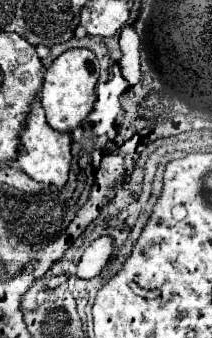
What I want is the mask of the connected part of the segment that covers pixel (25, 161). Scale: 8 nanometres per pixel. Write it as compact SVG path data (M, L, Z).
M39 98L33 100L33 116L29 116L29 128L25 130L25 134L21 138L21 152L17 154L19 168L29 178L33 178L37 182L63 188L67 184L67 178L69 178L71 158L73 158L71 156L71 136L53 130L45 120L45 112L39 104Z

